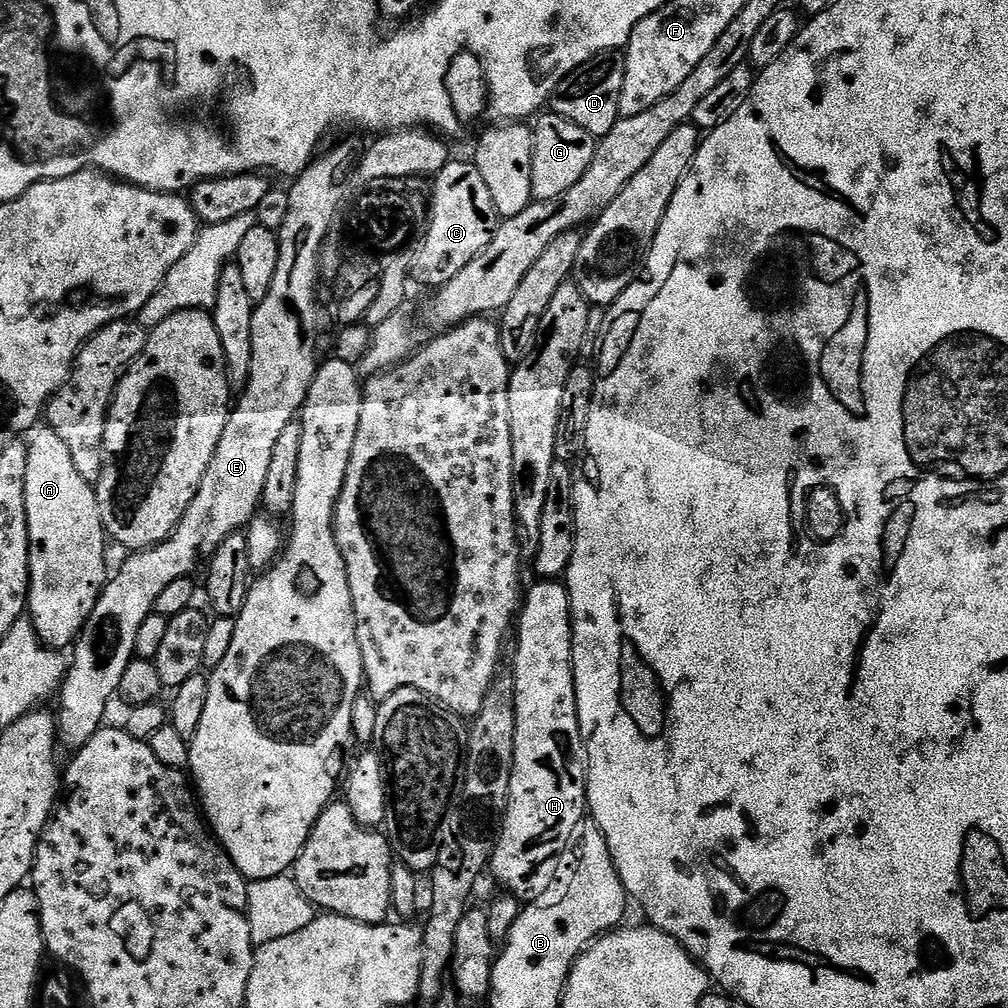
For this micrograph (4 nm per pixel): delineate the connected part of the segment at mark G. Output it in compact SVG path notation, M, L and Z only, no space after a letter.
M555 114L547 115L541 115L535 121L537 124L534 124L532 133L534 150L532 151L530 182L532 195L536 200L553 200L566 194L566 190L570 190L570 186L574 186L574 182L578 182L578 178L586 174L598 143L597 137L586 134L582 126L574 126L574 122Z

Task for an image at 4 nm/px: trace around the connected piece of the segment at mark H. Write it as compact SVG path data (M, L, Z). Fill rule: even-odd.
M544 578L532 589L527 589L522 600L522 607L518 613L518 632L520 628L520 641L516 644L516 665L510 668L516 678L516 729L514 730L514 770L510 774L510 798L508 809L504 815L504 825L500 831L500 837L496 843L496 849L492 855L490 876L493 876L501 884L505 893L512 893L521 902L539 901L544 892L545 885L552 879L553 868L556 861L551 861L551 854L564 845L565 837L571 832L572 825L588 812L588 750L584 733L580 730L578 722L578 710L576 709L576 683L574 682L574 670L572 669L572 611L570 610L570 598L567 587L563 583L552 578Z

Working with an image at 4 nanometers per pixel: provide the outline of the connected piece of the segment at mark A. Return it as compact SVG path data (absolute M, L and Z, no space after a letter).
M44 426L31 433L27 446L26 522L30 578L26 612L40 641L48 648L64 650L84 629L89 614L98 602L100 592L108 582L110 567L108 568L108 556L104 553L106 533L102 514L98 510L96 489L86 482L86 478L82 478L82 474L78 474L78 469L74 467L74 457L70 455L66 442L62 442L62 438L58 438L52 428Z

